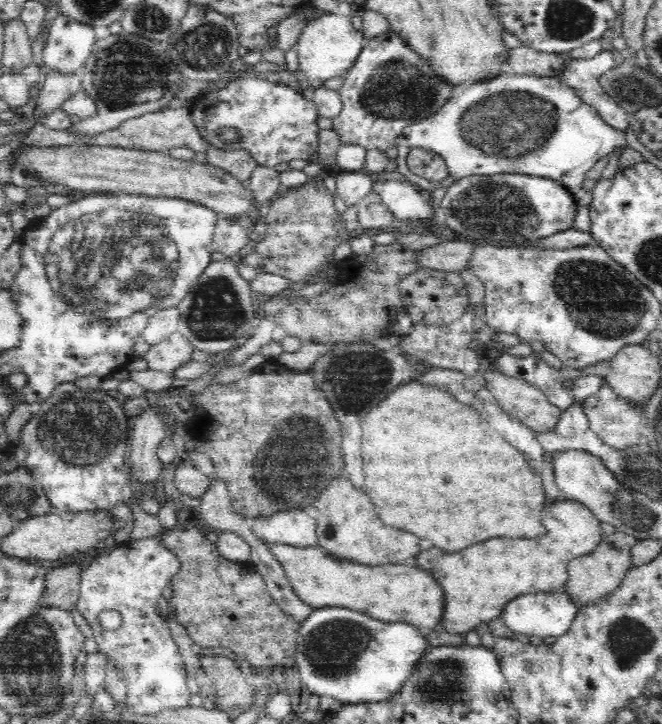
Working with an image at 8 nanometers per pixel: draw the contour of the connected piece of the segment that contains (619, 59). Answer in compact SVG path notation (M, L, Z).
M613 48L607 51L601 51L592 58L574 59L567 64L565 69L559 70L555 76L557 79L569 88L577 90L580 100L584 104L590 105L598 111L598 114L610 125L621 131L630 129L629 120L627 119L628 112L626 112L618 103L606 93L606 91L600 86L600 76L608 70L612 70L615 66L622 63L625 58L625 51L616 51Z

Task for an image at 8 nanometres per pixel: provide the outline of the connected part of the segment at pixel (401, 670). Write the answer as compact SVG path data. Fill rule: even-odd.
M314 608L298 630L295 662L302 682L314 695L332 697L342 704L382 702L390 700L396 692L400 692L406 679L418 668L422 656L430 650L425 635L416 626L406 622L382 622L351 608Z

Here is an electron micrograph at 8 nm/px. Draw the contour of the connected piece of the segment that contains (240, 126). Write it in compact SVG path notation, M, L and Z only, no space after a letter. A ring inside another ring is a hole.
M264 74L232 79L224 88L189 99L189 109L197 131L202 135L204 141L214 148L226 152L245 151L261 166L275 167L277 164L290 162L290 160L307 160L310 162L314 160L314 156L318 152L320 129L316 125L316 119L320 116L314 101L300 89L268 81ZM219 128L238 129L240 139L236 143L222 143L217 135Z

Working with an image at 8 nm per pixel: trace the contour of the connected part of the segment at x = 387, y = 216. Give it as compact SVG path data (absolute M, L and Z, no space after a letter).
M374 191L358 200L356 207L358 209L360 232L367 228L389 230L396 225L393 213L384 205L381 196Z

